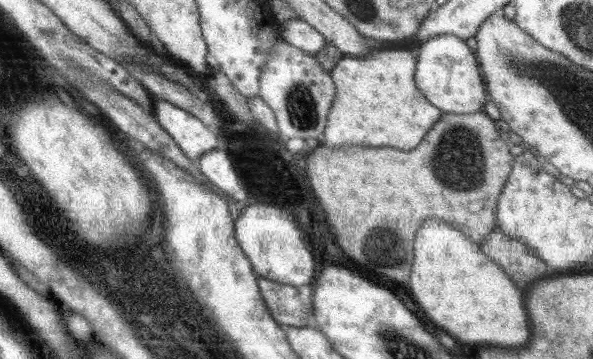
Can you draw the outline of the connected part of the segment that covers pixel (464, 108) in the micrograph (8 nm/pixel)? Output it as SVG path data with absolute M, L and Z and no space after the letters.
M442 35L427 39L414 47L418 57L415 71L415 84L427 96L432 105L439 106L444 113L467 114L482 111L491 95L486 93L484 82L476 61L477 54L463 38L454 35Z

